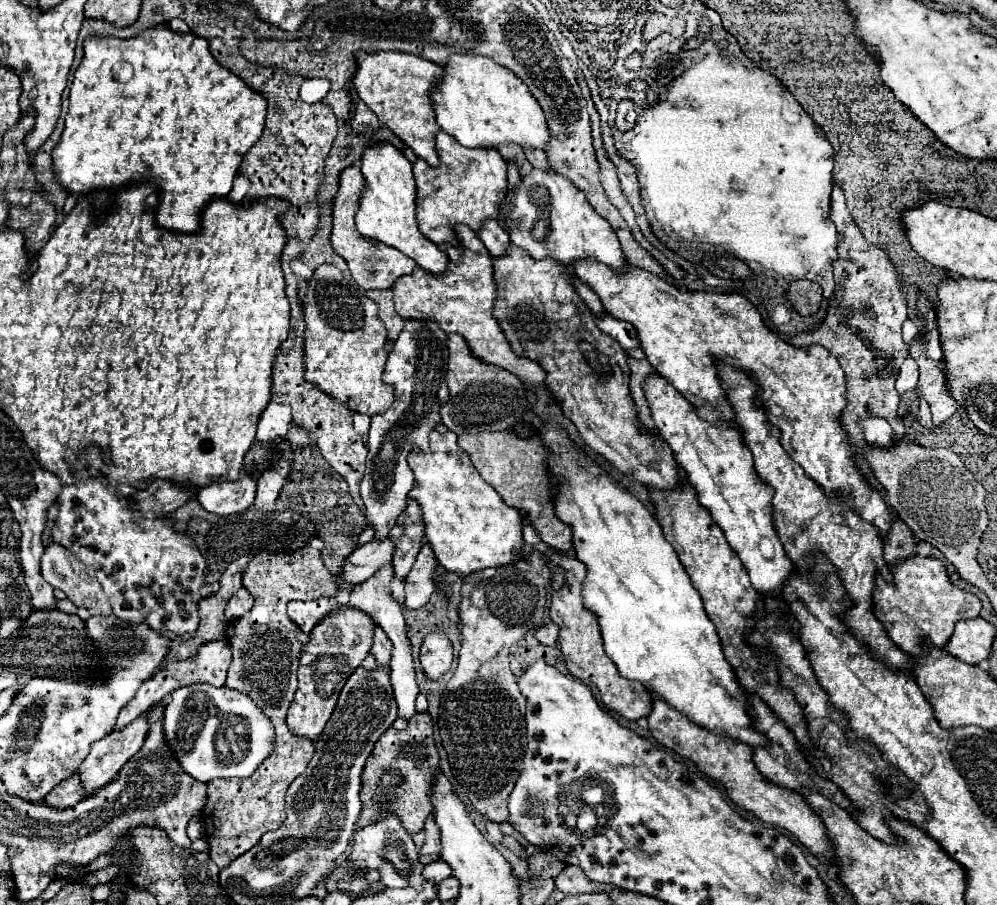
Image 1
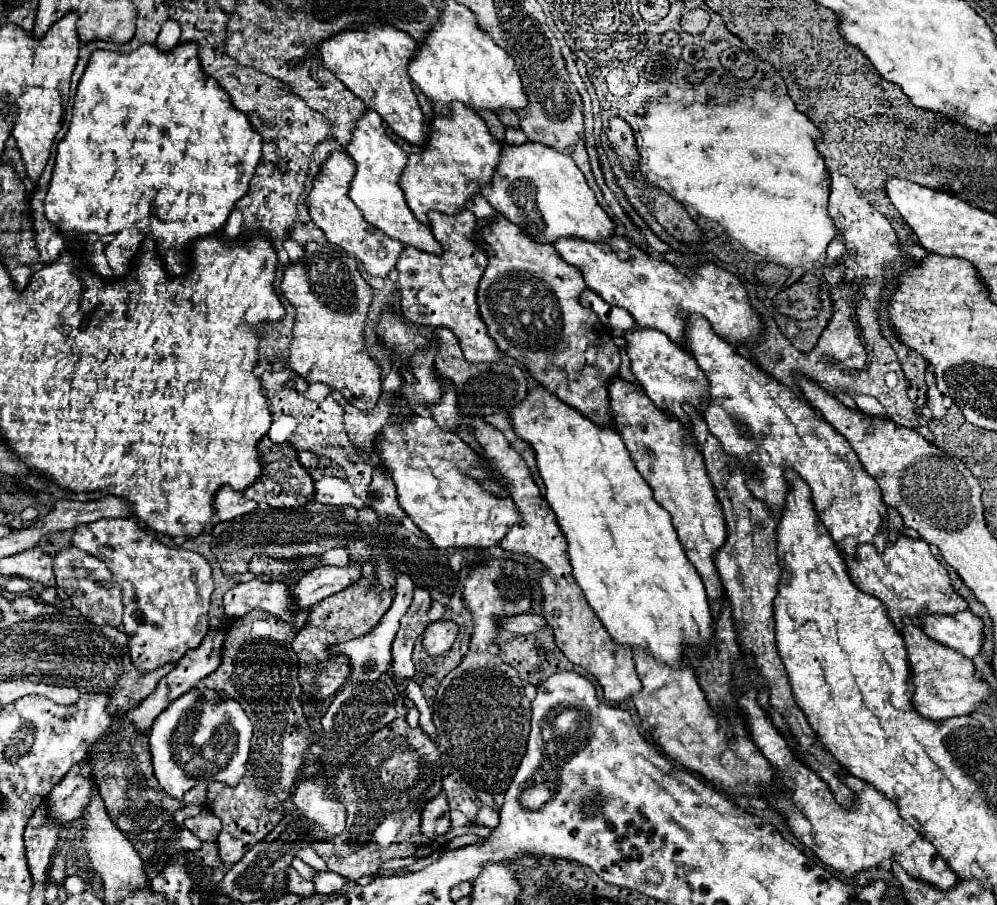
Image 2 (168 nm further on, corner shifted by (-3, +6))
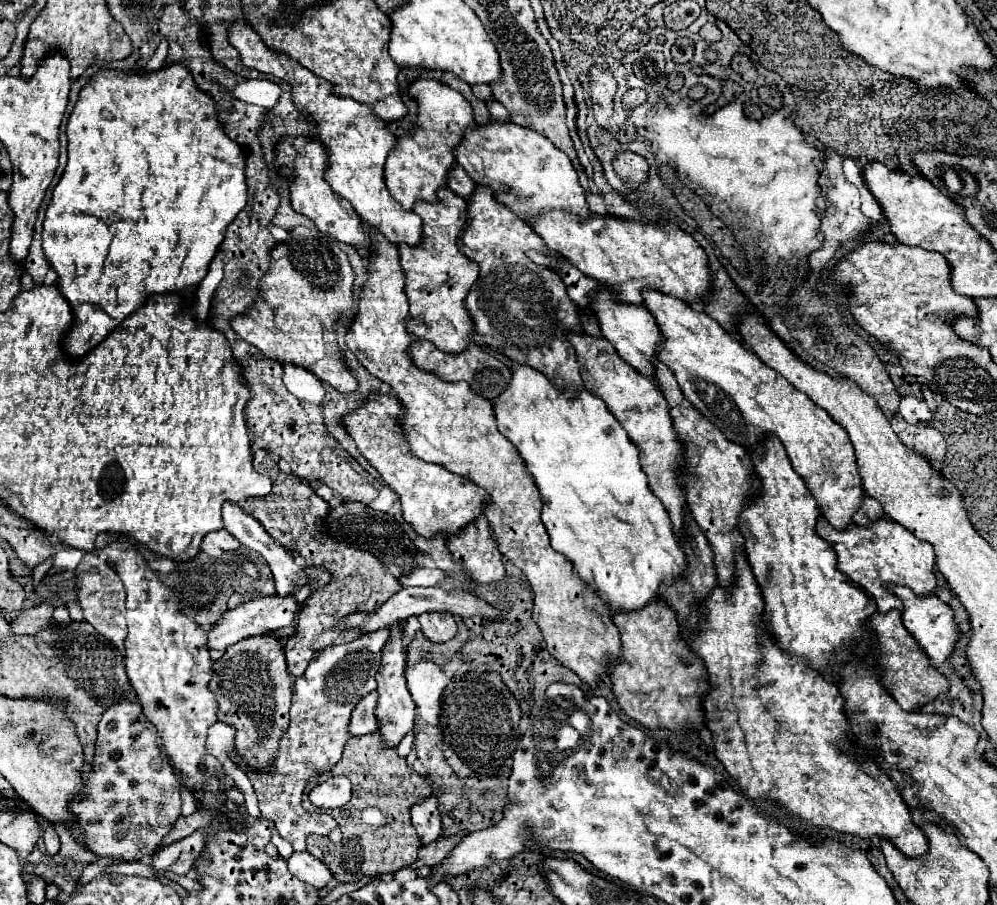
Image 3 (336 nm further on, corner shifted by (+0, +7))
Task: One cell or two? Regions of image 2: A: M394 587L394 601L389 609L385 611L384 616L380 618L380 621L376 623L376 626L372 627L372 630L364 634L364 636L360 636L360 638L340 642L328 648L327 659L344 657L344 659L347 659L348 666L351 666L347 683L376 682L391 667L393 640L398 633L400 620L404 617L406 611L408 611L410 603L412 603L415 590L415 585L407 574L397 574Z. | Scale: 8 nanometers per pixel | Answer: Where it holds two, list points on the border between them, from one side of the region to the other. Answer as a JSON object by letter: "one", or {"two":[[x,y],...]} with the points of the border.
{"A":"one"}

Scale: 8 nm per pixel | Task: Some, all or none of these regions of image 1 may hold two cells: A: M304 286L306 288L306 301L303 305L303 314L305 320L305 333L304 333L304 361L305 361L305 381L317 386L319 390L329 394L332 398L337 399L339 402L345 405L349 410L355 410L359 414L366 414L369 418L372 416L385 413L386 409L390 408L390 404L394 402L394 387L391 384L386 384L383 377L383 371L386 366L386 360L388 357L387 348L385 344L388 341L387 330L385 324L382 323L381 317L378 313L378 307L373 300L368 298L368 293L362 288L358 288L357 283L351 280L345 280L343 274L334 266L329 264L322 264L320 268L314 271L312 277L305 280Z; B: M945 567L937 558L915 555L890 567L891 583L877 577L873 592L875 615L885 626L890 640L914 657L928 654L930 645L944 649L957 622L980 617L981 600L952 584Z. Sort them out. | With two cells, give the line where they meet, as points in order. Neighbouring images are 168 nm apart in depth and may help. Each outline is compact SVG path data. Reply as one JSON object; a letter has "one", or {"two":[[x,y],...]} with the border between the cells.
{"A":"one","B":"one"}

